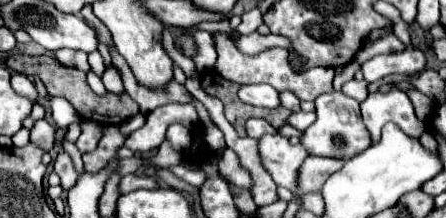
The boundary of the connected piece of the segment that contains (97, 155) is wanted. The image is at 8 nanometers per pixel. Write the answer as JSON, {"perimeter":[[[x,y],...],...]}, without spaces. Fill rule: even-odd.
{"perimeter":[[[107,126],[103,138],[99,140],[99,146],[93,152],[83,154],[85,170],[89,170],[89,172],[103,170],[117,156],[117,148],[123,146],[123,140],[125,138],[123,138],[119,126]]]}

